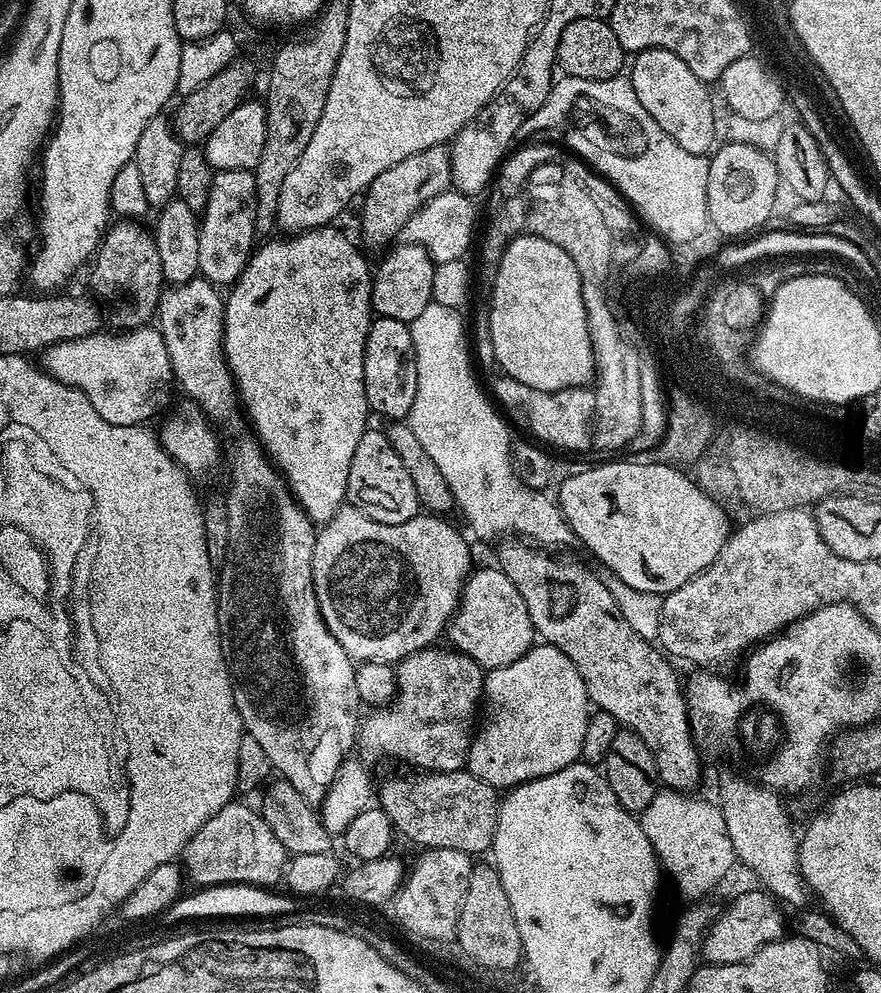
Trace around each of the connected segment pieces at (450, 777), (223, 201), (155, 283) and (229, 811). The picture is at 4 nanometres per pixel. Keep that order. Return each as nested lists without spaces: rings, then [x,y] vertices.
[[[412,770],[409,776],[392,776],[379,781],[378,806],[390,818],[393,829],[400,832],[412,844],[421,844],[421,849],[453,848],[469,854],[487,853],[492,847],[496,833],[496,813],[498,811],[498,792],[482,778],[474,778],[466,770],[458,772],[421,772]]]
[[[249,170],[216,172],[212,177],[210,198],[206,198],[206,206],[199,217],[198,266],[199,275],[203,279],[217,286],[231,286],[236,283],[242,270],[248,265],[257,241],[255,218],[255,175]]]
[[[117,219],[105,233],[90,264],[92,288],[97,293],[92,292],[101,301],[109,300],[108,306],[106,304],[106,320],[116,330],[145,327],[151,321],[148,319],[157,315],[160,294],[166,287],[156,237],[140,224],[135,219]]]
[[[230,802],[222,806],[211,816],[190,838],[190,842],[182,849],[182,868],[187,879],[196,883],[196,886],[218,885],[218,884],[253,884],[261,886],[272,886],[275,880],[279,881],[284,875],[286,867],[286,853],[282,842],[274,838],[274,830],[266,826],[264,817],[260,815],[255,807],[247,808],[244,804]]]

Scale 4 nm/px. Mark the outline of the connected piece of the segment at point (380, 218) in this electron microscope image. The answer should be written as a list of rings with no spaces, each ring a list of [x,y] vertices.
[[[443,144],[418,150],[418,154],[402,158],[402,162],[390,166],[390,170],[382,170],[382,174],[370,182],[368,191],[362,196],[364,209],[360,212],[360,232],[364,235],[365,242],[372,248],[387,249],[403,233],[406,222],[410,222],[412,215],[427,200],[432,200],[451,188],[452,157]]]

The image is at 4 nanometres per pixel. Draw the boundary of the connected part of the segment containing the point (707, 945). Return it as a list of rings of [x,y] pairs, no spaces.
[[[763,890],[738,893],[729,902],[728,909],[713,919],[700,945],[700,956],[706,958],[708,964],[745,964],[762,946],[785,939],[786,916],[780,913],[779,907],[781,905]]]

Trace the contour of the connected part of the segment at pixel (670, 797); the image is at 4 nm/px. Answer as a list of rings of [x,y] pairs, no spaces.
[[[659,789],[647,806],[639,815],[640,825],[646,838],[654,846],[657,860],[661,869],[672,876],[677,890],[689,900],[700,900],[721,880],[736,864],[733,854],[733,843],[726,829],[726,820],[722,817],[719,807],[712,801],[700,800],[695,796],[687,796],[672,789]]]

